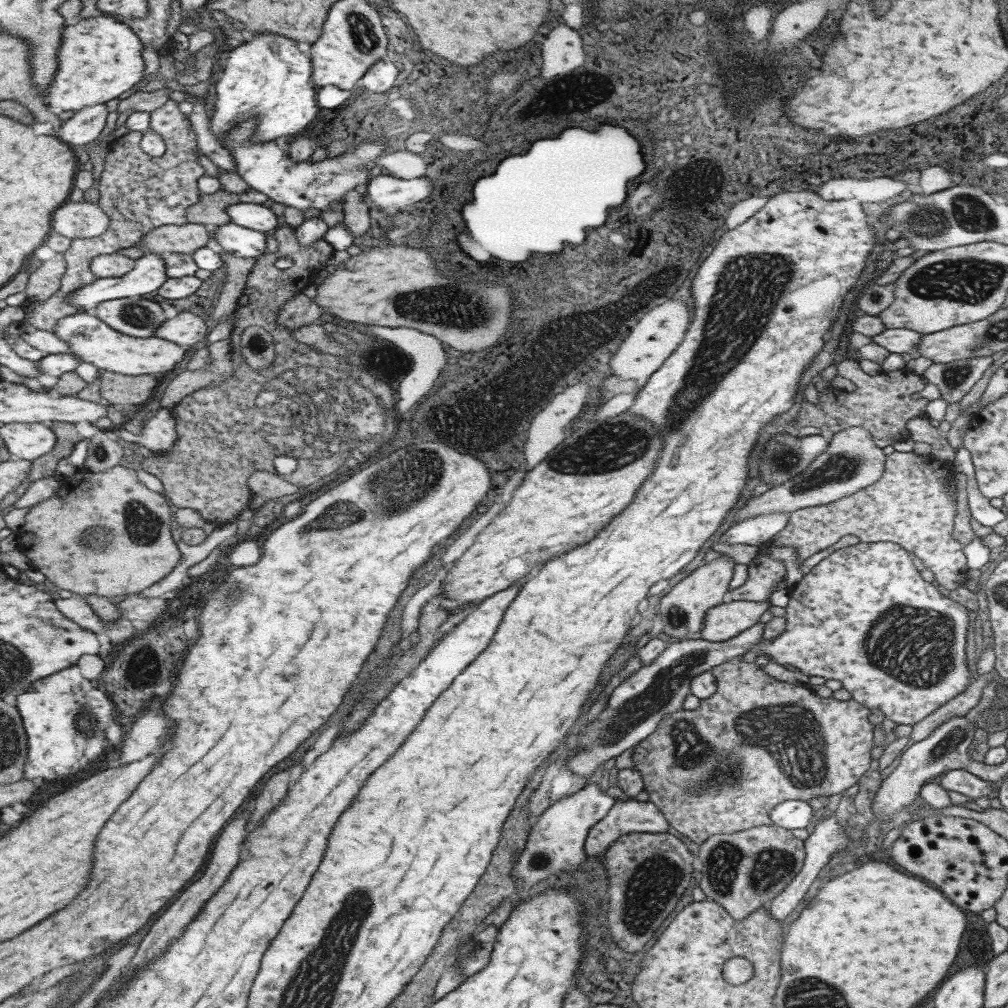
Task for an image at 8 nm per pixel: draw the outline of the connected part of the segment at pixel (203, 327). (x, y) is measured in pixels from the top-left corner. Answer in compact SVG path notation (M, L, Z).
M183 311L161 324L154 336L189 348L193 344L207 340L209 334L209 326L200 315Z

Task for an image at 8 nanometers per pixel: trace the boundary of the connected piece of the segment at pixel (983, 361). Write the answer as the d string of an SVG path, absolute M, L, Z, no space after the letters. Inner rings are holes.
M991 356L954 360L948 364L931 363L922 377L939 390L941 400L958 402L993 362Z

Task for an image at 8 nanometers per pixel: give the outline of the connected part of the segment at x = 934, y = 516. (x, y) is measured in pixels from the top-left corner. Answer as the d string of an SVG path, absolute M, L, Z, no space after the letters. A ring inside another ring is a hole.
M893 451L884 460L882 475L875 481L850 495L827 504L808 506L788 513L787 525L777 532L769 542L760 547L760 554L748 564L746 582L729 592L731 600L745 602L768 602L769 596L777 590L776 585L786 575L783 561L769 557L771 548L793 548L797 556L797 568L803 560L825 548L843 536L855 536L863 543L895 543L915 555L925 569L933 574L939 586L949 593L961 592L967 571L962 544L952 538L955 496L948 496L948 490L956 474L951 461L940 461L930 453L917 455L910 452Z

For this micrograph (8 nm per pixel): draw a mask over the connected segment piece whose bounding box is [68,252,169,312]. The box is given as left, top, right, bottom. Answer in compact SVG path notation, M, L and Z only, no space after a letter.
M144 254L139 257L135 268L128 272L125 276L119 278L97 278L94 283L88 284L85 287L79 287L77 291L70 292L68 296L68 302L78 306L78 308L84 308L87 312L93 312L99 303L117 300L129 297L140 297L143 294L151 294L155 290L159 290L165 282L167 282L168 276L166 266L164 263L164 257L161 254Z

